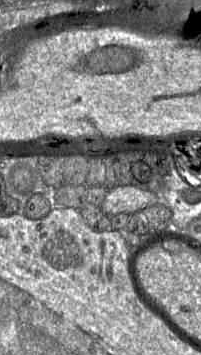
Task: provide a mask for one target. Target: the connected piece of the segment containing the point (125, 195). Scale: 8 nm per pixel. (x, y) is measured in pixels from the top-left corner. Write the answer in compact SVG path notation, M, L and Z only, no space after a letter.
M134 186L109 189L100 208L108 216L140 212L159 201L159 195Z

